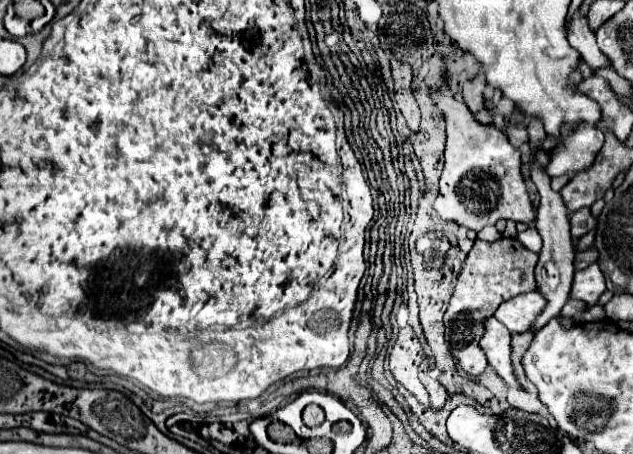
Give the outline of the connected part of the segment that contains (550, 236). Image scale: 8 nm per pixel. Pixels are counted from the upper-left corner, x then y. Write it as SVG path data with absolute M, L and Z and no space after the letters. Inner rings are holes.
M535 161L531 163L531 179L537 185L539 195L541 195L541 203L539 203L539 211L537 211L537 221L535 223L537 223L537 231L539 231L541 239L543 239L543 247L539 251L539 263L535 267L535 279L537 279L537 291L547 299L547 305L539 313L535 323L529 327L529 331L539 331L549 323L549 319L553 319L553 317L557 317L561 313L561 307L569 299L573 273L575 273L575 265L573 265L575 245L573 245L573 239L569 235L569 217L567 217L565 205L561 203L561 195L551 191L551 187L549 187L551 179L543 173L543 167L537 165Z

